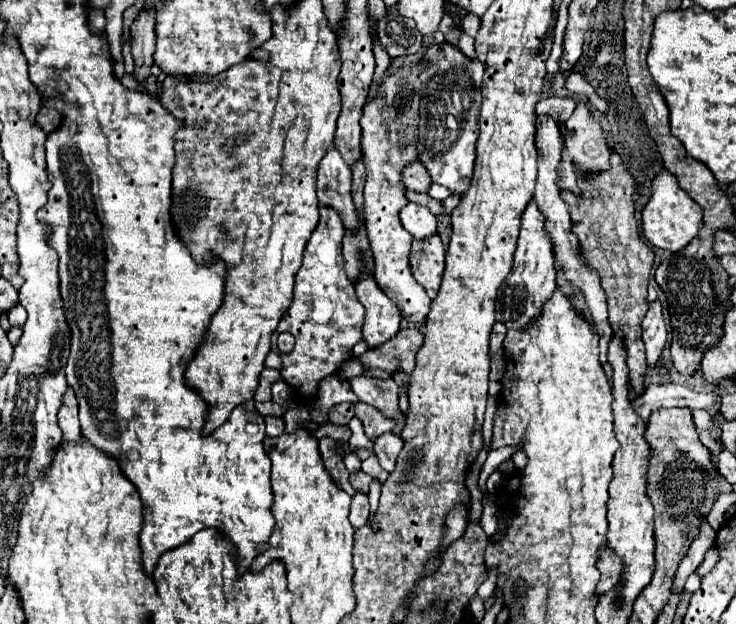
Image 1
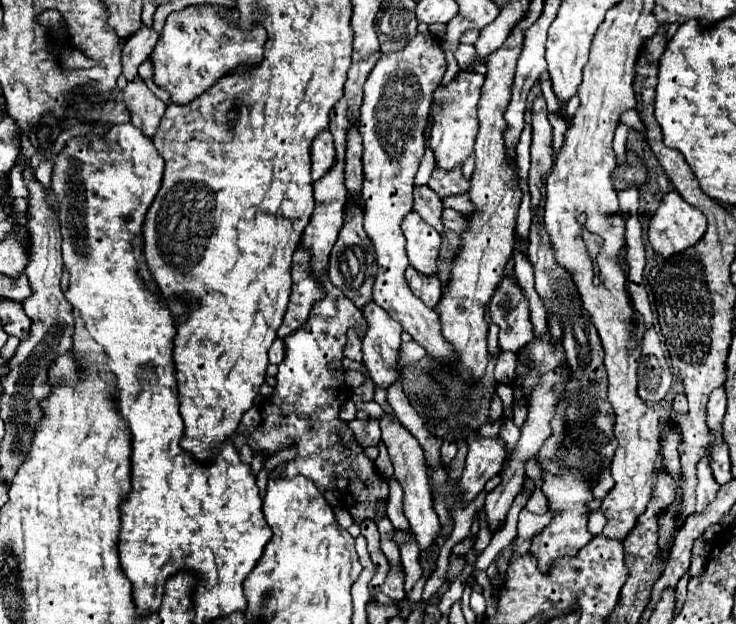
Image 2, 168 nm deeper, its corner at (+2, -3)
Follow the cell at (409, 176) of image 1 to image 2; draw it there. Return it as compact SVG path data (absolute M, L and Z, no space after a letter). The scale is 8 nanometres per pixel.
M414 186L414 210L432 226L436 228L440 234L444 230L442 220L440 220L440 212L442 212L442 202L440 196L428 186Z

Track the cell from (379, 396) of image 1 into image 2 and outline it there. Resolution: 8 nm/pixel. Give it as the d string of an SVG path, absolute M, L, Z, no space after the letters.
M384 412L384 416L378 422L380 422L380 430L382 430L382 442L386 444L390 460L394 464L394 476L398 478L398 482L404 488L404 514L410 522L410 528L414 530L416 538L418 538L420 550L424 550L426 546L430 546L430 538L434 538L434 534L438 534L438 526L440 526L438 514L434 512L434 506L432 506L432 492L430 492L430 484L428 484L424 450L418 444L418 440L408 432L408 428L404 428L398 422L396 414Z

